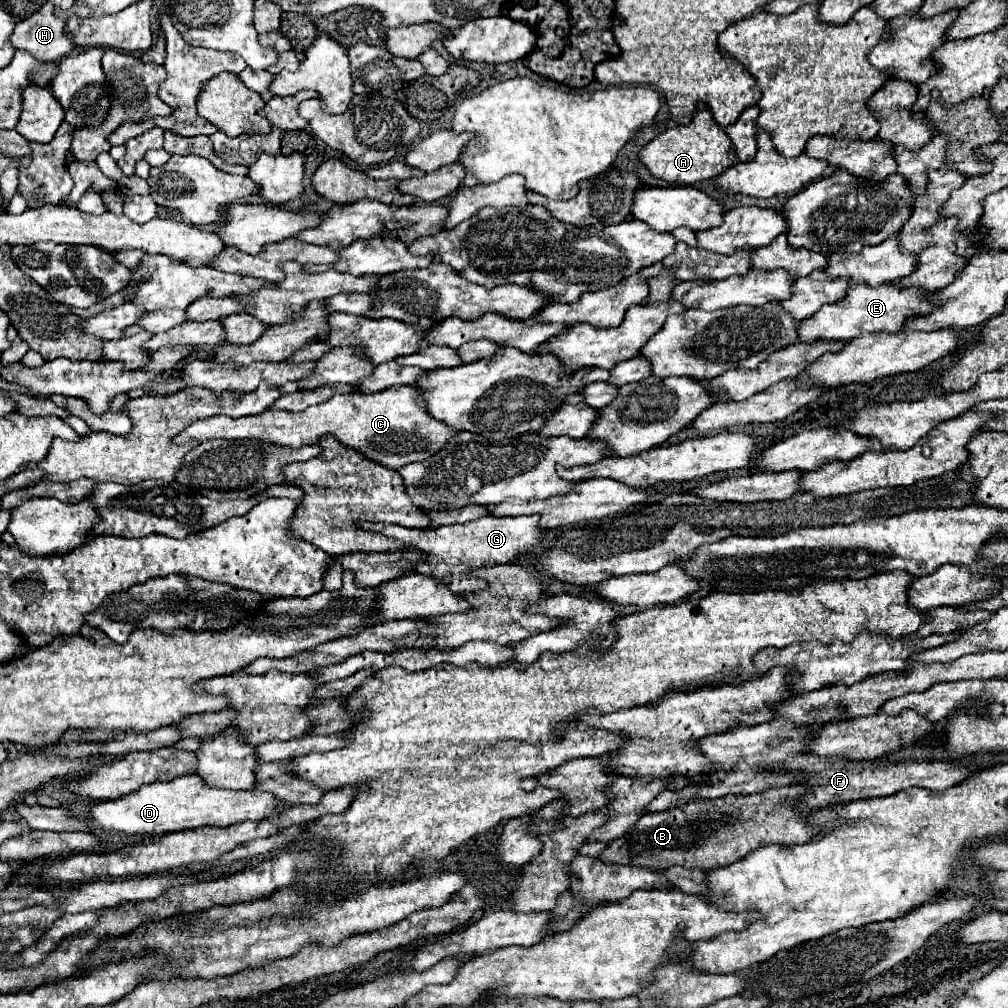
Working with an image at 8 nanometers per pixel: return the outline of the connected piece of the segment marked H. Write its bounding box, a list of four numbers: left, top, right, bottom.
[11,2,73,62]

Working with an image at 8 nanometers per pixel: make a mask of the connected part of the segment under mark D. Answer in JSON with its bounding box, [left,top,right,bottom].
[91,776,281,834]

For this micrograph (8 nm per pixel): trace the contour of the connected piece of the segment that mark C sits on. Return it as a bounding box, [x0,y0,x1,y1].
[175,384,455,470]

